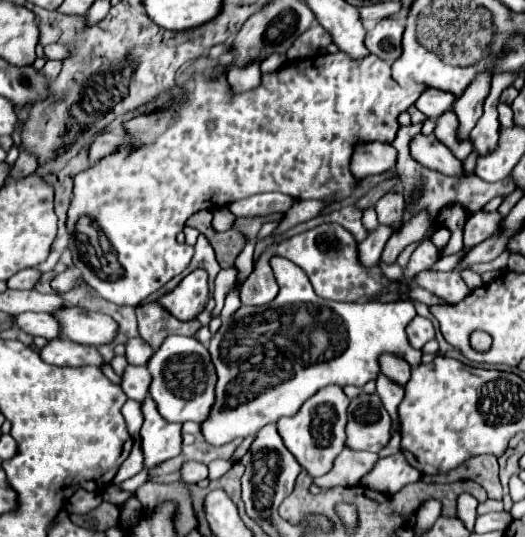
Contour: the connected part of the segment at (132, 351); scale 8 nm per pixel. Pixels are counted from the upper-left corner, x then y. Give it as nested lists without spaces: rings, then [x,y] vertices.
[[[140,337],[130,339],[126,345],[126,359],[132,365],[146,365],[146,361],[150,361],[152,355],[154,355],[154,349],[150,349],[146,341],[142,341]]]

